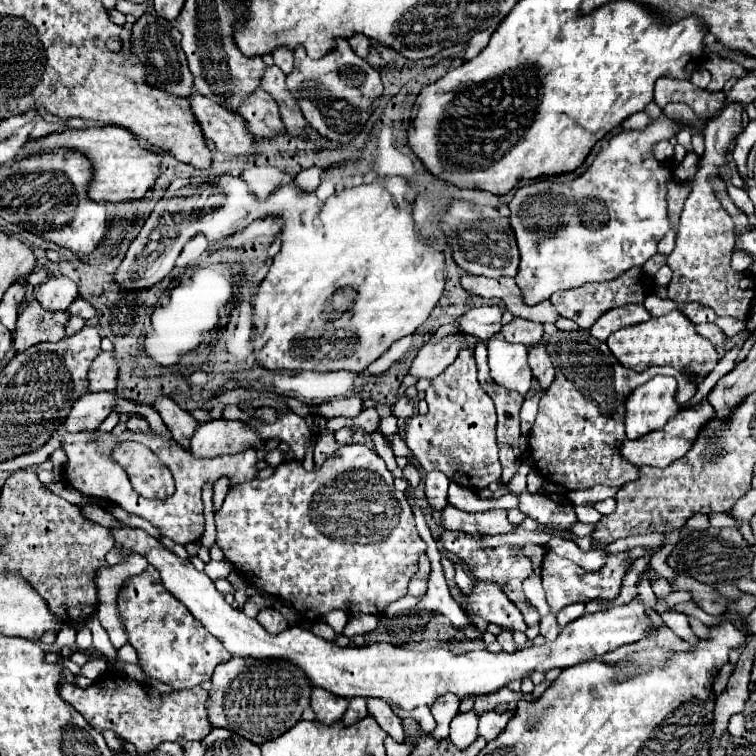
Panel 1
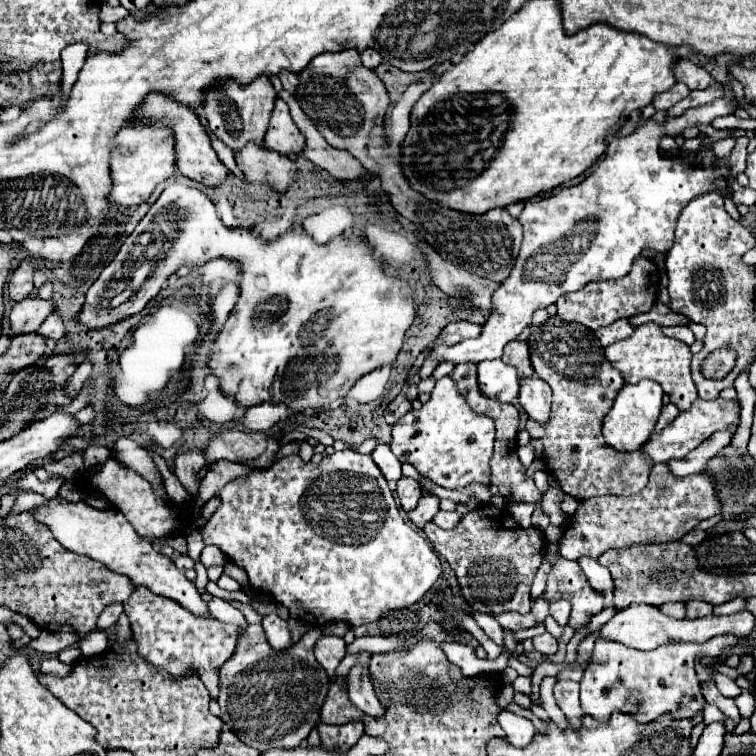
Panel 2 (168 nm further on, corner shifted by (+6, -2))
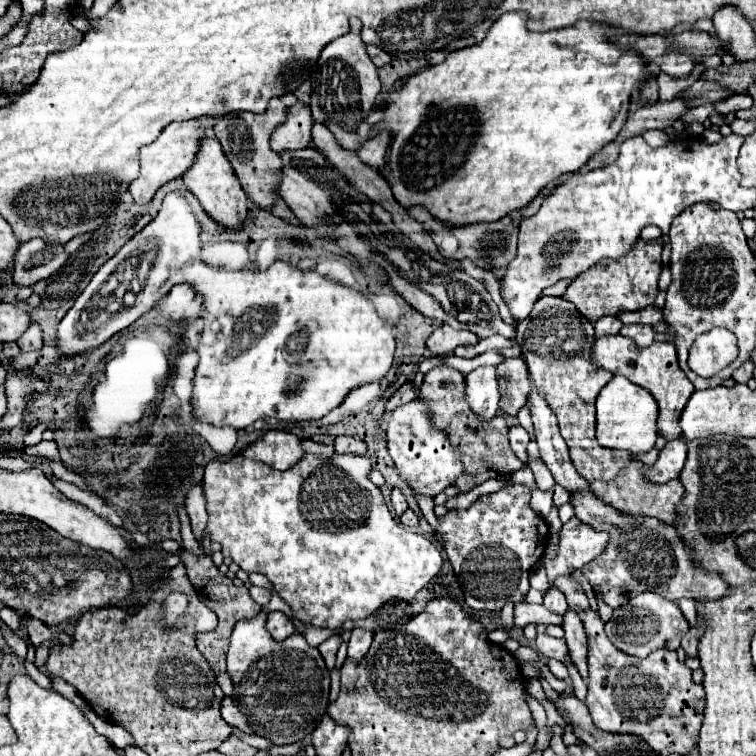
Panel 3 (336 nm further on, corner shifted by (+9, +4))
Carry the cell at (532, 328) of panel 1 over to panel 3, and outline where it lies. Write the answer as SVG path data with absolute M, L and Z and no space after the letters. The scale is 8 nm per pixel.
M506 358L502 364L498 364L498 376L502 388L500 408L506 414L516 416L526 404L526 394L530 390L530 374L526 370L524 358Z

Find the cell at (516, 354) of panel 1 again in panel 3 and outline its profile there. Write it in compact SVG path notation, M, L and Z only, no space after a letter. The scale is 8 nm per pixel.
M480 366L474 372L466 374L466 396L470 408L482 418L490 420L498 412L500 386L496 366Z

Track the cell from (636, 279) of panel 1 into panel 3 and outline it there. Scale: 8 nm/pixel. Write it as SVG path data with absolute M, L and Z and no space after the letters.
M640 240L630 252L630 256L618 262L602 260L596 266L592 266L586 274L578 276L566 288L562 298L572 302L578 308L578 312L582 312L590 322L596 322L598 318L604 318L604 316L618 316L620 312L626 312L626 310L630 312L642 310L650 306L658 294L658 276L662 270L660 252L662 252L662 244L658 240L656 242Z

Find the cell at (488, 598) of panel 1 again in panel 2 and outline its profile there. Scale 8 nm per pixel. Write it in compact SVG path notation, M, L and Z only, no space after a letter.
M505 612L501 616L495 616L497 622L503 626L503 628L509 628L513 632L519 632L519 630L525 630L525 628L531 628L537 624L537 618L533 612L529 614L519 614L519 612Z

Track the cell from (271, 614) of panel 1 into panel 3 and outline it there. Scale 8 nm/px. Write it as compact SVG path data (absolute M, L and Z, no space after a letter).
M270 612L266 620L266 628L274 640L286 640L290 634L294 634L294 624L282 612Z

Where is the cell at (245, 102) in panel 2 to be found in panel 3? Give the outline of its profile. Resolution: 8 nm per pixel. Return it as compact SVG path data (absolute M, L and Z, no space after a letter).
M272 98L268 108L262 114L234 112L234 114L220 116L218 122L214 124L214 134L218 142L222 144L222 150L226 158L230 160L236 176L240 178L244 192L260 208L270 208L274 204L274 196L276 196L274 186L278 184L278 172L282 168L282 162L280 162L280 156L274 154L274 150L270 148L268 140L270 140L272 130L280 122L284 122L284 118L286 118L286 106L282 104L280 98Z

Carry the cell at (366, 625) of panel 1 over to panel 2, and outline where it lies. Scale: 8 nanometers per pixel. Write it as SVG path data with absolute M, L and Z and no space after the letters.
M251 624L237 642L233 656L221 666L221 720L241 742L265 752L267 748L295 748L319 724L319 712L329 690L329 676L315 664L313 646L321 630L311 628L301 642L285 650L273 650L261 624Z

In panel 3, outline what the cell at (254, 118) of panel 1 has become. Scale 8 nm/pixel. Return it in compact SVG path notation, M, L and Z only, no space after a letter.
M296 100L296 104L288 108L286 122L282 122L282 126L278 126L278 130L274 130L270 138L272 150L282 152L282 150L308 148L312 140L310 138L312 122L314 120L312 120L308 104L302 104L300 100Z

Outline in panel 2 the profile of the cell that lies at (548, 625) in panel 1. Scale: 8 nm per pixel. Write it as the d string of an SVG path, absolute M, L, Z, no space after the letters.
M547 632L547 634L543 634L543 636L535 636L535 638L533 638L533 648L535 648L539 654L549 656L549 654L555 654L555 652L557 652L557 640Z

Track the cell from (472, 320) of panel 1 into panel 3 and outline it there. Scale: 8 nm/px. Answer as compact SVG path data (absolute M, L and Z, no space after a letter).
M442 324L430 334L426 346L432 352L432 356L446 356L452 354L454 348L460 344L476 344L476 342L478 338L470 334L470 330L454 330L448 324Z

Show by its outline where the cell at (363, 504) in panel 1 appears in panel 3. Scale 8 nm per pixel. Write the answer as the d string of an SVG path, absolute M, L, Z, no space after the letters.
M304 454L298 464L294 464L292 468L288 468L284 472L278 472L278 470L274 470L274 468L262 464L262 462L248 460L248 458L242 458L242 456L214 458L204 468L204 496L206 496L206 508L208 508L206 536L210 540L220 542L222 544L222 554L228 556L232 562L236 562L244 572L260 572L260 574L264 574L272 582L272 586L276 588L280 598L284 602L288 602L288 606L292 608L296 618L300 618L304 622L310 622L314 626L320 626L320 628L336 628L344 620L366 618L366 616L376 612L382 604L386 604L392 598L410 602L416 596L416 592L422 590L440 572L440 568L442 568L440 548L432 540L428 540L424 534L416 534L416 532L408 530L406 526L402 526L402 522L388 512L384 494L382 494L382 490L378 486L372 484L370 472L372 472L370 458L368 456L358 456L358 454L332 454L332 456Z

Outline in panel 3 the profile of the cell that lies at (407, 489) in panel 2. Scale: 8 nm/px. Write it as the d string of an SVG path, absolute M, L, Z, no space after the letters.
M394 488L394 490L392 490L392 506L394 506L394 512L396 512L398 516L408 508L408 502L406 502L406 498L404 498L404 494L402 494L400 488Z

